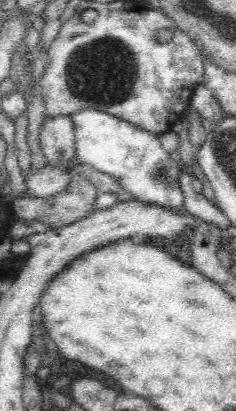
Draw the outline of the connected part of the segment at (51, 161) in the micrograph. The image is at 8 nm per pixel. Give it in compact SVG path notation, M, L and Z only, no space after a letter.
M58 115L42 121L39 144L46 164L62 168L75 162L75 126L68 115Z

